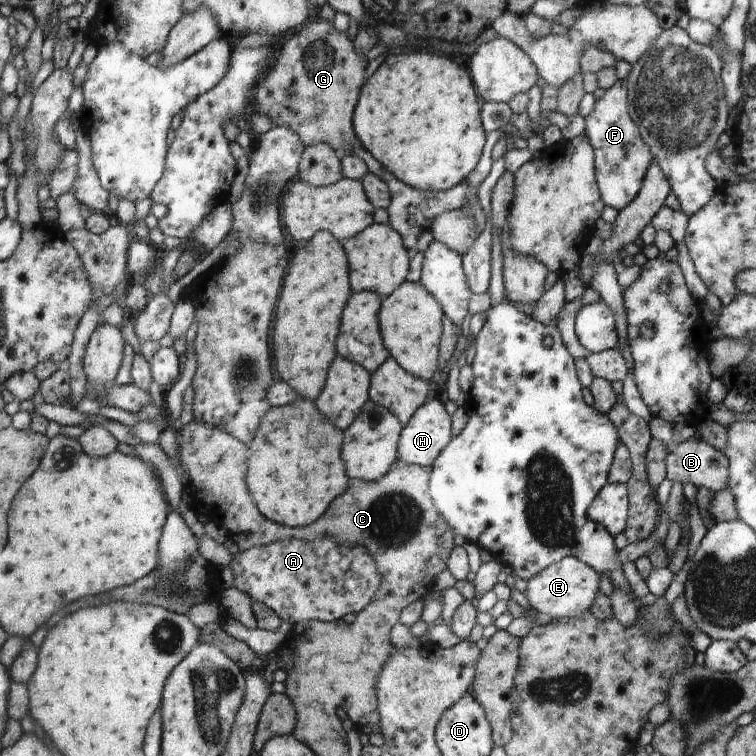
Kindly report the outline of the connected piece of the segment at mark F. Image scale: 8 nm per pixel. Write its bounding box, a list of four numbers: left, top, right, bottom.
[584,78,653,211]

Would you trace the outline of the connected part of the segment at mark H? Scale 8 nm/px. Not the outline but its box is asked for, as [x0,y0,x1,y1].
[398,399,451,468]

